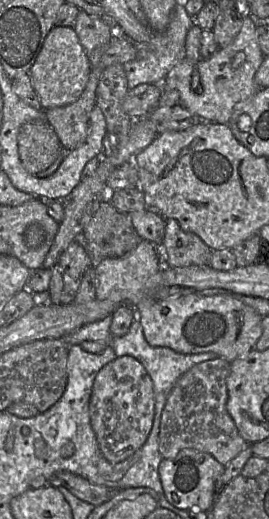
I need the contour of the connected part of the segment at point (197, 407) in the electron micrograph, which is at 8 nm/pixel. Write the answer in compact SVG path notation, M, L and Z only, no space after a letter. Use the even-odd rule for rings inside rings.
M222 358L206 360L184 372L173 386L161 414L159 451L163 458L173 458L184 448L207 452L226 466L249 443L240 435L238 428L227 410L227 377L230 362Z

